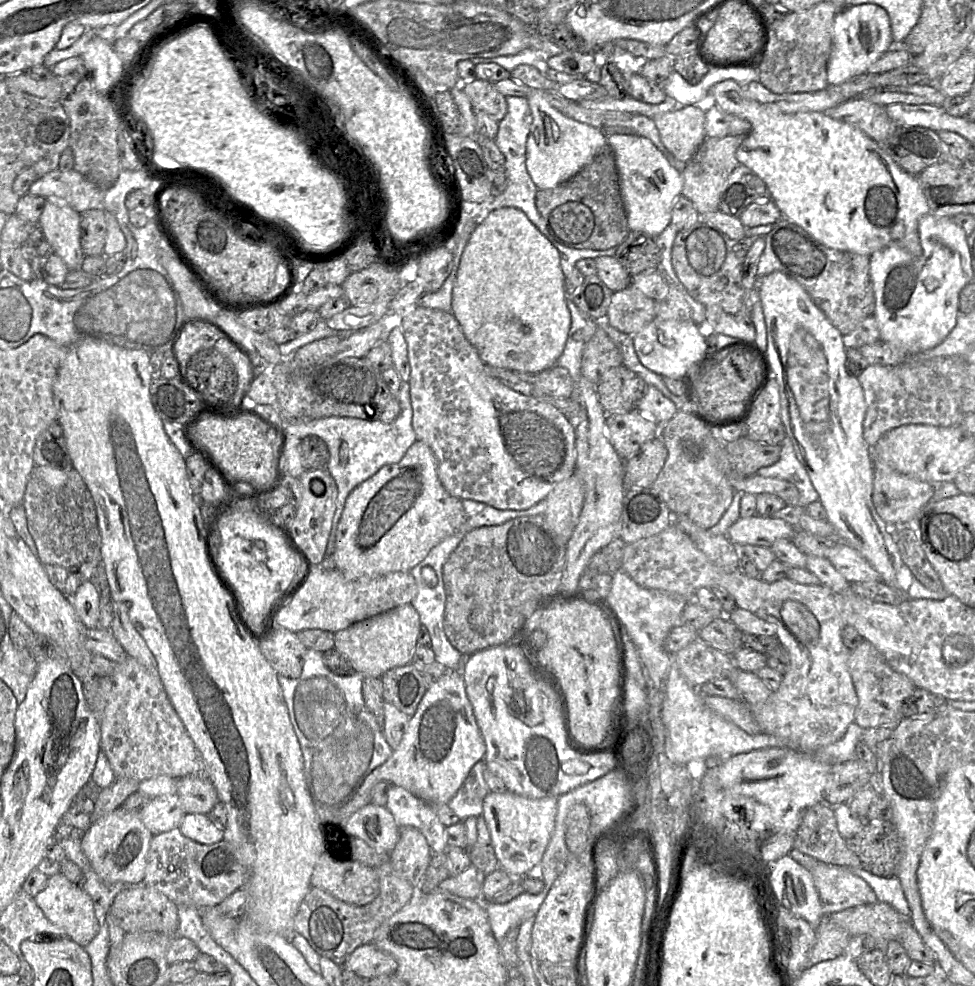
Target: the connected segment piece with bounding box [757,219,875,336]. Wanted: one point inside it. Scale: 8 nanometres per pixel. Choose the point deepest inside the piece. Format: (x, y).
(838, 282)

